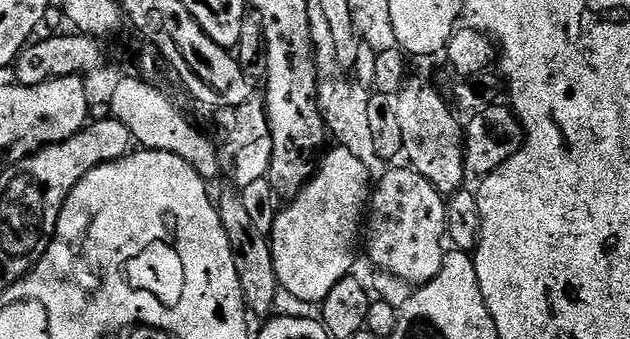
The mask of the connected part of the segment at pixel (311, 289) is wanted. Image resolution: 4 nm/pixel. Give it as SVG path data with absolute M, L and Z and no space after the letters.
M328 149L322 155L307 185L278 211L269 237L276 279L280 287L284 291L287 289L299 302L322 304L325 296L329 296L329 292L337 288L339 281L354 271L351 269L355 266L355 245L358 242L360 245L361 227L364 225L365 215L369 209L369 199L373 189L372 171L352 150L336 149Z

